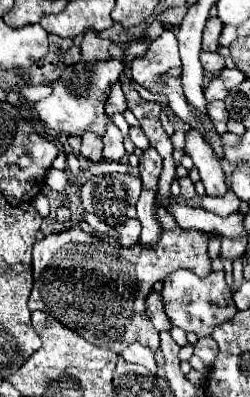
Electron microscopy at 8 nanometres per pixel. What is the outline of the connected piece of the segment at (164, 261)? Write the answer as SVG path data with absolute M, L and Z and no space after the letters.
M124 75L120 77L124 95L126 95L126 103L128 109L138 117L142 131L146 133L150 145L160 153L162 157L162 175L160 175L160 183L158 183L158 195L156 195L156 219L162 227L162 235L156 241L156 245L142 245L138 241L138 245L134 247L112 247L106 241L98 241L94 235L84 233L78 225L60 231L60 233L52 233L48 237L44 237L42 241L36 241L34 245L34 289L32 295L28 299L28 307L30 311L44 311L50 317L58 319L62 325L66 325L68 329L76 331L78 335L82 335L86 341L90 341L92 345L98 345L102 349L108 349L112 353L122 353L126 345L130 343L142 343L146 347L150 347L152 351L160 349L160 339L158 339L158 331L152 327L152 323L146 317L144 311L144 301L148 297L148 293L152 291L152 285L158 279L164 279L168 273L176 271L176 269L190 269L192 273L196 273L198 277L204 277L212 271L210 267L210 257L206 253L208 247L208 237L196 229L180 229L180 225L176 225L176 221L172 221L172 215L168 213L168 209L164 209L164 201L172 201L170 197L170 183L176 179L176 165L172 161L172 143L170 137L166 135L166 131L160 125L160 113L162 113L162 105L160 103L150 103L144 101L136 89L134 83L130 79L126 79Z

